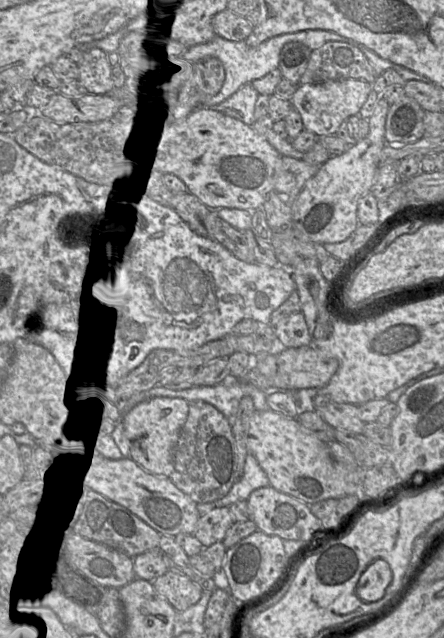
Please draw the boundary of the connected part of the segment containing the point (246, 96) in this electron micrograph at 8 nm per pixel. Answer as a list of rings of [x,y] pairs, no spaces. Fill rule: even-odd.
[[[244,84],[234,94],[209,108],[238,119],[247,125],[255,122],[255,104],[259,93],[252,84]]]

